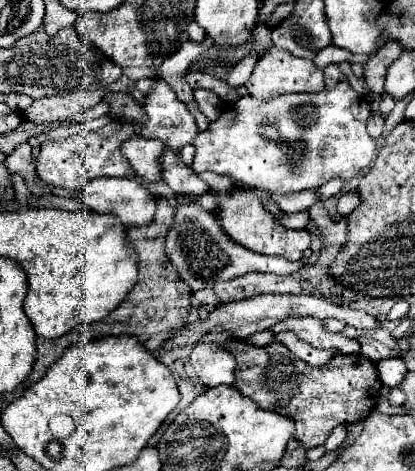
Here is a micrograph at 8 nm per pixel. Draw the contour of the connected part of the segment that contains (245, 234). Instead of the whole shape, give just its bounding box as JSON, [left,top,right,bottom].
[213,189,311,261]

